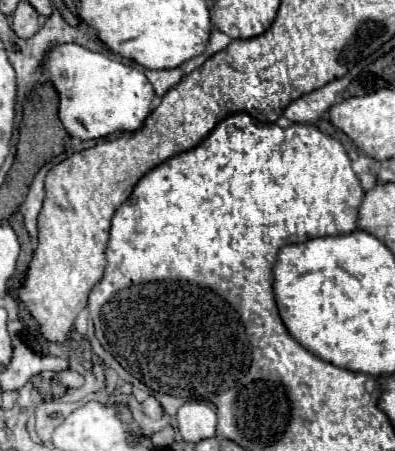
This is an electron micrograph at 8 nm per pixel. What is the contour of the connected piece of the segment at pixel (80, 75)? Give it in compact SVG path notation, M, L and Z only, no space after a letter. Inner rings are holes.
M62 44L48 52L46 70L60 94L60 120L70 136L80 140L106 138L116 132L136 132L152 112L154 88L134 66L110 60L78 44Z

